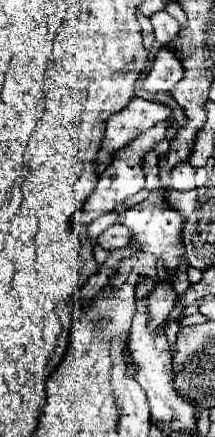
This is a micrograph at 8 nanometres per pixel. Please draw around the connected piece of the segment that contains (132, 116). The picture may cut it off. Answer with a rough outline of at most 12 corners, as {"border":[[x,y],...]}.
{"border":[[133,98],[107,120],[95,174],[103,174],[123,146],[171,108]]}

